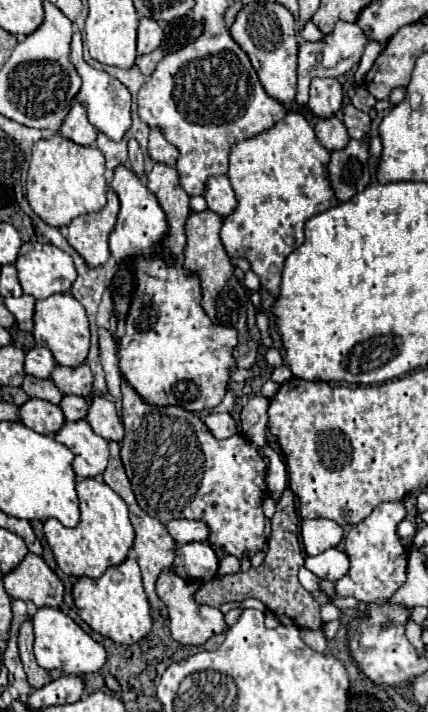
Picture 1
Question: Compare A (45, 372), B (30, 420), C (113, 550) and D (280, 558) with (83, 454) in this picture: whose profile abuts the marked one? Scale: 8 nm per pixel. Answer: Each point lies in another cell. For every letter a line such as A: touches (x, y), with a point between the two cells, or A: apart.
A: apart
B: touches (60, 429)
C: touches (88, 478)
D: apart

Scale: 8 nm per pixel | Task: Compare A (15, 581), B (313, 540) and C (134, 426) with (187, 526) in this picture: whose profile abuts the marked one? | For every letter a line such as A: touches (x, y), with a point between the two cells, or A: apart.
A: apart
B: apart
C: touches (195, 519)

